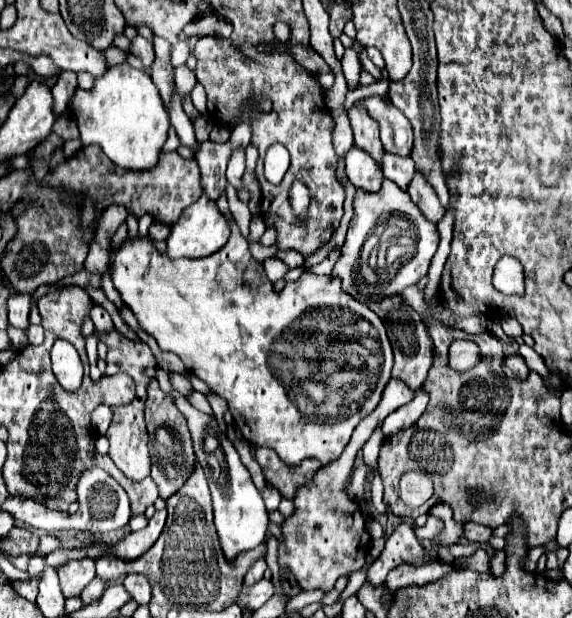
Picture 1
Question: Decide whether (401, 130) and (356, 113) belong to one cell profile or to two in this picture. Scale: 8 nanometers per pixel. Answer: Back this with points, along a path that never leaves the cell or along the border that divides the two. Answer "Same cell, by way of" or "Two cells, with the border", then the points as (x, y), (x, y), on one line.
Two cells, with the border (361, 105), (364, 107), (364, 110), (367, 110), (367, 113), (372, 115), (373, 119), (377, 120), (381, 143), (385, 151)

